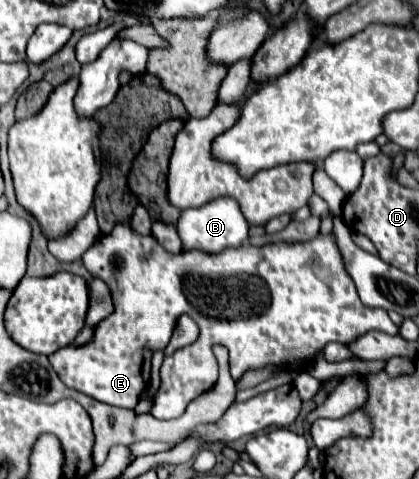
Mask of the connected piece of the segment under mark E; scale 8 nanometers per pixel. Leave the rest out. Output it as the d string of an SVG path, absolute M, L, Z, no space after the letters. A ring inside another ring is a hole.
M115 224L115 228L113 228L109 234L101 234L99 240L83 254L83 264L85 264L85 268L91 272L91 276L101 278L105 284L109 284L109 288L111 288L111 292L113 292L113 300L115 300L115 312L97 324L95 336L93 336L93 340L91 340L89 344L77 346L77 348L75 348L75 346L65 346L65 348L61 348L61 350L57 350L57 352L53 352L53 354L49 356L49 362L53 364L57 376L61 378L63 384L67 384L67 386L71 386L71 388L75 388L75 390L79 390L79 392L83 392L83 394L87 394L87 396L99 400L99 402L107 402L107 404L111 404L111 406L133 408L133 406L137 406L137 398L141 396L143 388L145 388L147 382L149 382L151 354L153 354L155 350L163 350L163 348L169 344L171 330L173 330L177 318L179 318L181 314L189 314L189 316L197 322L197 326L199 326L200 333L197 340L195 340L193 344L185 346L185 348L179 348L179 350L173 352L171 356L165 356L165 360L163 360L163 364L161 364L161 386L159 386L157 394L153 396L153 406L151 406L151 412L149 412L151 416L155 416L155 418L159 418L159 420L173 420L173 418L179 418L179 416L185 412L185 408L187 408L187 404L189 404L191 400L195 400L195 398L197 398L199 394L203 394L205 390L213 388L213 384L217 382L217 360L215 360L215 356L213 356L212 347L216 344L225 346L229 351L231 376L233 376L235 382L239 382L239 380L245 376L245 372L261 370L261 368L267 368L267 366L275 366L275 368L283 368L283 370L295 370L295 372L301 370L301 368L305 370L305 368L313 362L313 358L315 358L315 356L325 348L325 344L329 344L329 342L349 344L349 342L353 342L355 338L359 338L359 336L363 336L363 334L367 334L367 332L371 332L371 330L381 330L381 332L385 332L385 334L397 334L397 326L391 322L391 318L387 316L385 310L367 308L367 306L357 298L357 290L355 290L353 280L349 278L349 274L347 274L347 270L345 270L345 266L343 266L341 250L339 250L339 246L337 246L337 242L335 242L335 234L333 234L333 232L331 232L331 234L321 234L321 232L319 232L319 234L317 234L313 240L309 240L309 242L295 242L295 244L291 244L291 242L279 242L279 244L265 244L265 246L259 246L259 248L257 248L257 246L239 246L239 248L229 248L229 250L223 250L221 254L211 256L211 254L201 254L201 250L185 250L185 252L181 252L181 254L169 254L165 248L161 248L161 246L157 244L157 240L155 240L153 236L141 236L141 234L137 234L129 224Z

